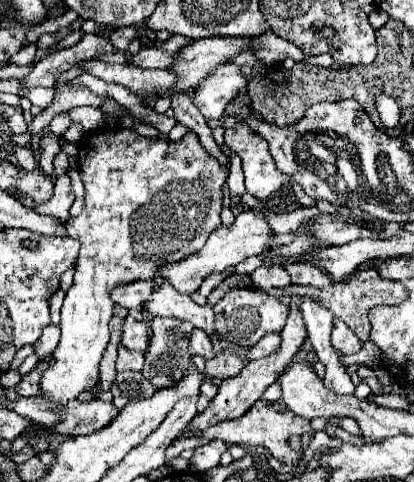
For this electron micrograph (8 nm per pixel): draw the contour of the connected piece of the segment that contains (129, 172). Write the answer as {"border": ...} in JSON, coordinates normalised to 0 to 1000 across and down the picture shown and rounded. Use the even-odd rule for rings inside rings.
{"border":[[[242,266],[198,286],[188,349],[208,390],[208,415],[193,448],[159,461],[159,481],[184,494],[198,515],[179,564],[179,589],[159,606],[150,631],[150,697],[126,730],[130,755],[121,755],[97,784],[97,822],[111,826],[121,851],[140,867],[155,867],[159,838],[169,830],[184,830],[237,793],[237,755],[246,747],[246,726],[266,705],[261,668],[275,639],[261,606],[285,589],[362,581],[391,544],[430,544],[430,535],[449,535],[449,527],[483,519],[498,494],[531,469],[536,386],[551,369],[551,353],[541,353],[541,344],[483,299],[469,274],[454,274],[430,295],[396,295],[386,286],[338,282],[314,266]]]}

